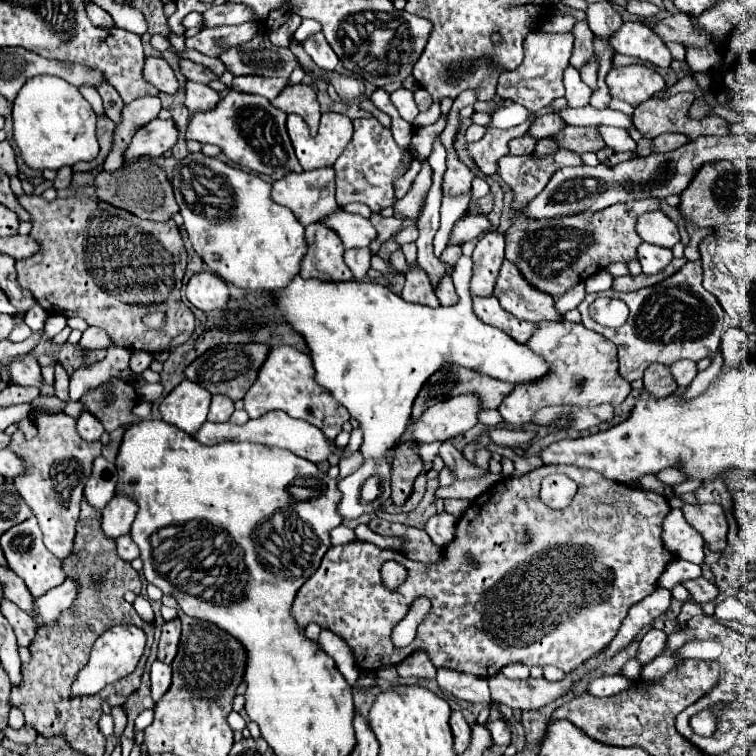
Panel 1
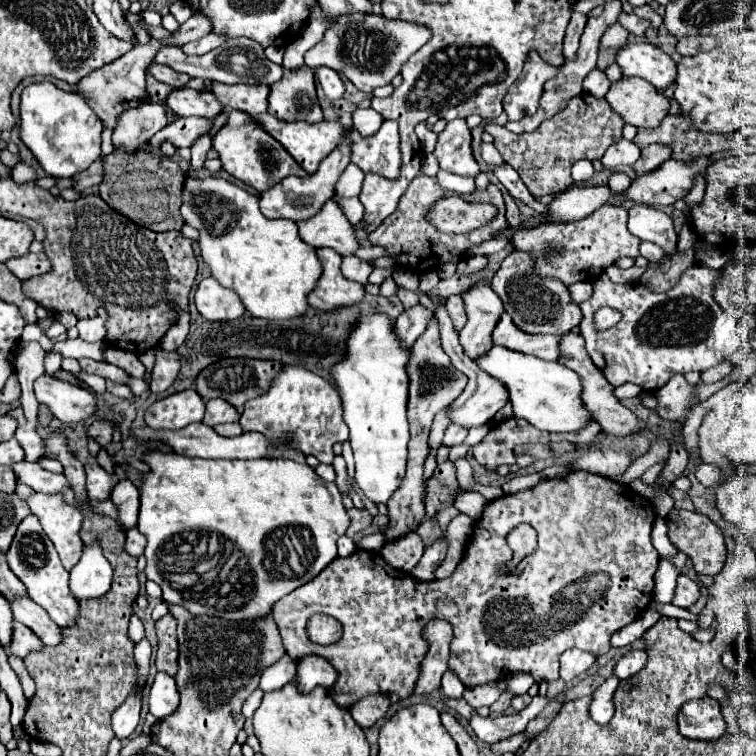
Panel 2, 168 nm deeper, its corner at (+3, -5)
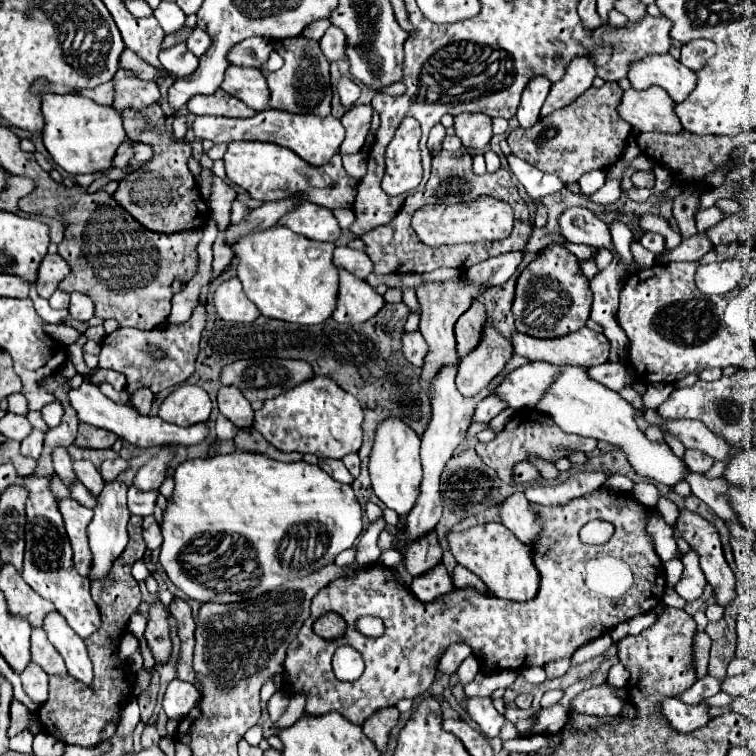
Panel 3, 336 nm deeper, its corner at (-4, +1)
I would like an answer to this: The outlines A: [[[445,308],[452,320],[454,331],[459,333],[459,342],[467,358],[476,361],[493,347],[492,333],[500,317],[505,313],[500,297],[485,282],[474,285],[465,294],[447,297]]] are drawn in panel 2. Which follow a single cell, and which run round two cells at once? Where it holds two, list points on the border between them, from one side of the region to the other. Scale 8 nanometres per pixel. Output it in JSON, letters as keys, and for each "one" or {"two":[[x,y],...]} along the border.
{"A":{"two":[[461,295],[466,321],[459,332]]}}

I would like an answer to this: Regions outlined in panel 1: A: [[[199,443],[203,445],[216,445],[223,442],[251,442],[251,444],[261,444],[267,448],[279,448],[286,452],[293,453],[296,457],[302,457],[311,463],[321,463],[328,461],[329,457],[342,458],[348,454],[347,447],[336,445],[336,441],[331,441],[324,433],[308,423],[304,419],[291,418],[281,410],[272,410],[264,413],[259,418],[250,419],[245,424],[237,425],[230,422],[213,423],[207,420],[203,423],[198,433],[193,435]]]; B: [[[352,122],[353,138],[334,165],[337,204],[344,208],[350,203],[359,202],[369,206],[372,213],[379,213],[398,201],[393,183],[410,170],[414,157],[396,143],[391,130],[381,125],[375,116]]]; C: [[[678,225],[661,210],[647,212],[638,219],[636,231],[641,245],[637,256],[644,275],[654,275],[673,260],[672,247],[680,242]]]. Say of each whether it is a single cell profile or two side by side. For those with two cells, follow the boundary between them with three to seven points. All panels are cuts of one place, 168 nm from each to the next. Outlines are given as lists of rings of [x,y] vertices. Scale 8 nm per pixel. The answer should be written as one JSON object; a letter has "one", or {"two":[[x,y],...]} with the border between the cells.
{"A":"one","B":"one","C":{"two":[[641,241],[656,244],[670,249]]}}

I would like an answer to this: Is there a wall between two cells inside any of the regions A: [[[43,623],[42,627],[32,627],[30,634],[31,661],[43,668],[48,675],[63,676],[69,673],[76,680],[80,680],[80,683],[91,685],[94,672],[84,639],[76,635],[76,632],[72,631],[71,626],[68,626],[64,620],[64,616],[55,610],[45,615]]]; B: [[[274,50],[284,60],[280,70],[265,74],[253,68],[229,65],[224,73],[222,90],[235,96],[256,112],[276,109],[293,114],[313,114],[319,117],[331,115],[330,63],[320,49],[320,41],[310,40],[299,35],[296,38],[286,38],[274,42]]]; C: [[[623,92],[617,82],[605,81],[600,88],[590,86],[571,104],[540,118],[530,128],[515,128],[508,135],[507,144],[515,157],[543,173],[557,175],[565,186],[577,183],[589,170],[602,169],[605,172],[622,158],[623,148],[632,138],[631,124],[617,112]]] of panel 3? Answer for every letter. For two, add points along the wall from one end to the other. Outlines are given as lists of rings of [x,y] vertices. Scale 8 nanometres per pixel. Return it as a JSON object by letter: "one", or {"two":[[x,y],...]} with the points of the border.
{"A":{"two":[[42,627],[48,641],[62,657],[68,672]]},"B":{"two":[[266,74],[266,83],[270,92],[269,108]]},"C":"one"}

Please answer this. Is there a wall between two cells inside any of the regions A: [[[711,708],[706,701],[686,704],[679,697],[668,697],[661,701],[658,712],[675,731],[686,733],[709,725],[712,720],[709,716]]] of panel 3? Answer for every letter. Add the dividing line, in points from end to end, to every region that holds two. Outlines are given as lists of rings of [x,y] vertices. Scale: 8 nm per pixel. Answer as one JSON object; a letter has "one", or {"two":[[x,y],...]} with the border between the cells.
{"A":"one"}

